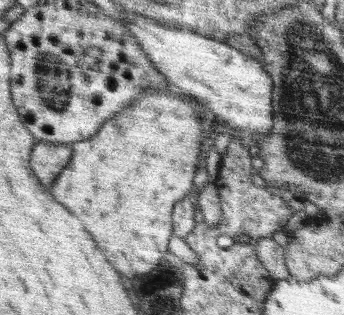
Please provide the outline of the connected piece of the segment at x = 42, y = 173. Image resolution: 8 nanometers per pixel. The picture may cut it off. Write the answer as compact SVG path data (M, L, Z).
M38 141L32 148L30 167L40 179L44 187L50 187L50 183L60 175L60 171L68 165L72 157L70 144L53 144Z

